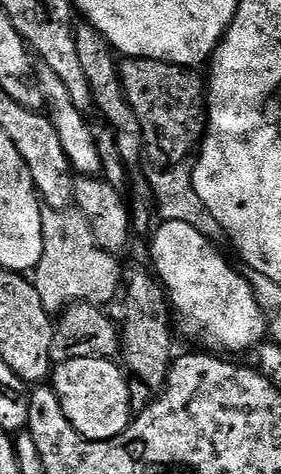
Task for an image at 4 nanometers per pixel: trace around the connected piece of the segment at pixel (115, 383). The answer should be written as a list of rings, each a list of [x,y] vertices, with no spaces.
[[[71,359],[60,362],[51,374],[51,388],[63,403],[63,415],[88,441],[110,441],[125,432],[134,416],[133,397],[129,394],[126,370],[116,360]]]

